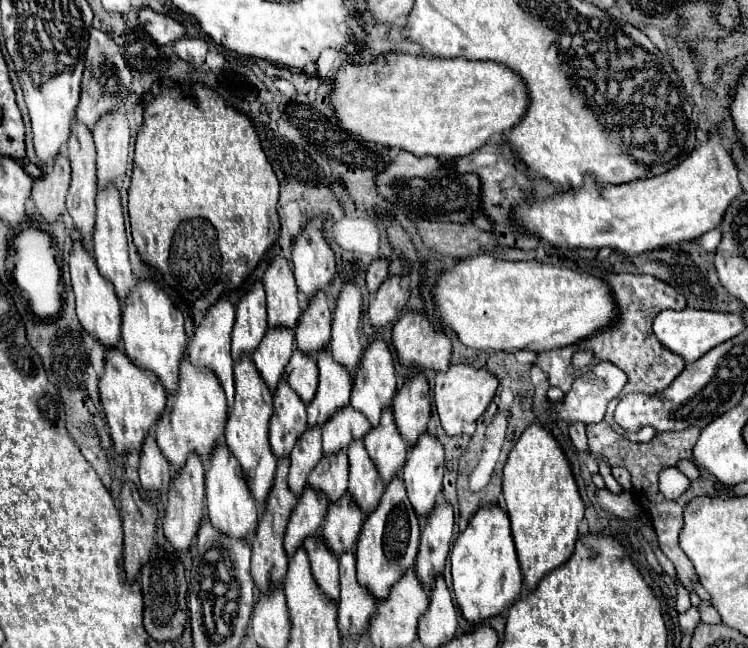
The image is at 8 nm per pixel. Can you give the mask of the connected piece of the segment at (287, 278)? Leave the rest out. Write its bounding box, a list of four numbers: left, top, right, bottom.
[264,256,302,328]

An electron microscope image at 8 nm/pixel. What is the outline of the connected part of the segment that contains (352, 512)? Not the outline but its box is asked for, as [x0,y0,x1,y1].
[322,492,362,556]

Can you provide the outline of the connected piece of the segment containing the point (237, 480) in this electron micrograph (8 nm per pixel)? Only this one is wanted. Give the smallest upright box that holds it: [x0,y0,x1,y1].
[206,442,258,540]

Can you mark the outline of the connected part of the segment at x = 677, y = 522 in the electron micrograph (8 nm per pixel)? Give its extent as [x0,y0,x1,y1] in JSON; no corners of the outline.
[586,398,718,592]

